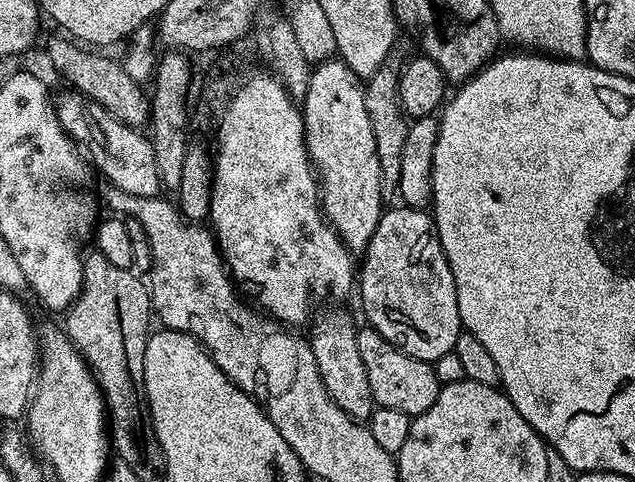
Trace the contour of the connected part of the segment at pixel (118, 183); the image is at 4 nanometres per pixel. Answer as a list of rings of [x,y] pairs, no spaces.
[[[76,92],[68,93],[62,98],[56,99],[57,115],[61,121],[61,127],[67,131],[70,138],[74,140],[86,138],[89,141],[88,157],[96,169],[97,166],[101,169],[102,176],[109,181],[108,185],[112,189],[122,190],[131,196],[158,197],[162,193],[163,187],[159,180],[159,168],[155,168],[155,152],[152,141],[146,135],[144,138],[140,129],[123,124],[115,116],[111,116],[111,112],[107,112],[94,102],[89,102],[87,106],[89,109],[88,122],[87,119],[81,118],[82,95]]]

